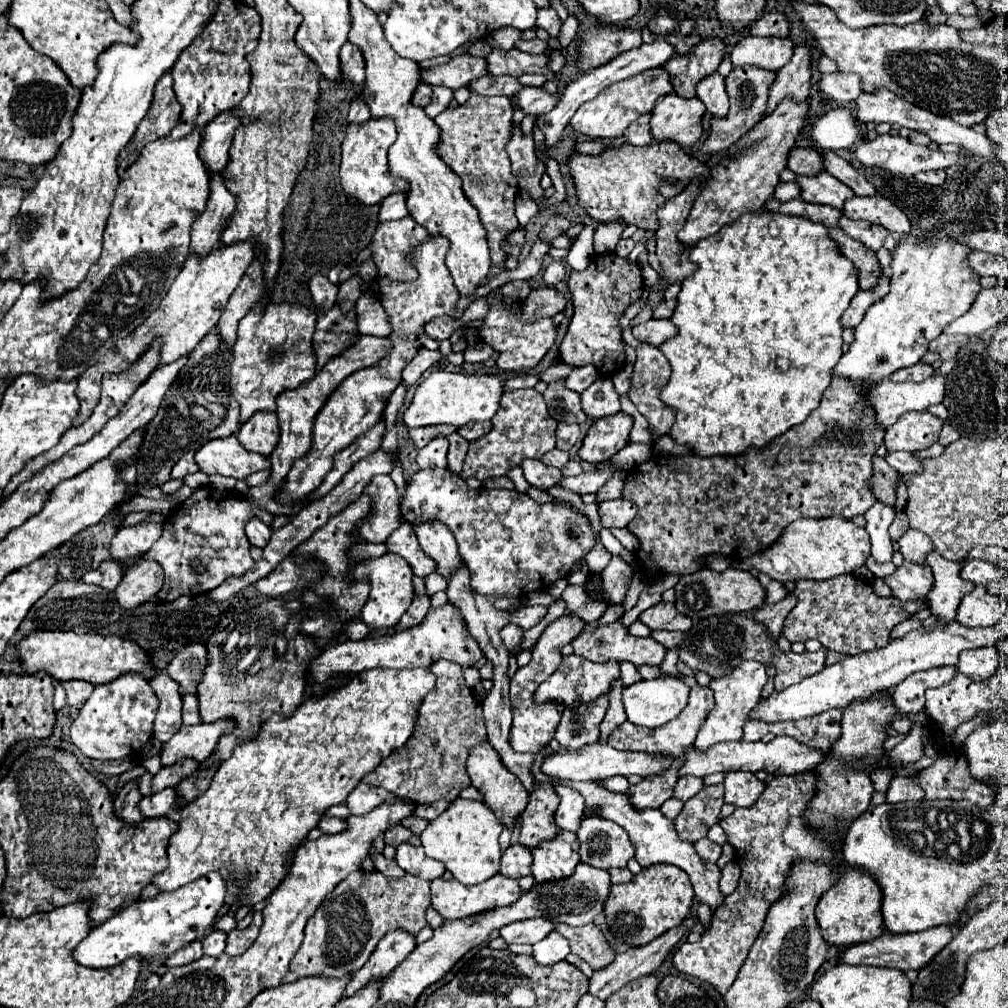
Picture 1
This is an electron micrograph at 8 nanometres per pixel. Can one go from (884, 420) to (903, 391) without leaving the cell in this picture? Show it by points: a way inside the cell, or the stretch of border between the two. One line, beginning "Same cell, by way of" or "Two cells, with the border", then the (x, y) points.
Same cell, by way of (893, 394)

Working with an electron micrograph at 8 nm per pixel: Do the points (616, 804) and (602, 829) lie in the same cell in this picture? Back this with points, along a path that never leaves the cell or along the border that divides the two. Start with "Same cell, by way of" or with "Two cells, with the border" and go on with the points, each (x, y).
Two cells, with the border (600, 816), (613, 820), (628, 831), (630, 840), (636, 847), (635, 858)

